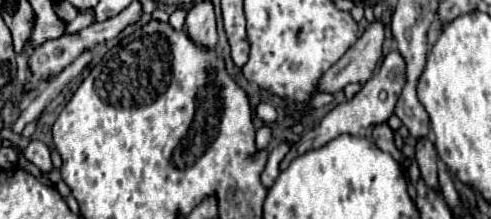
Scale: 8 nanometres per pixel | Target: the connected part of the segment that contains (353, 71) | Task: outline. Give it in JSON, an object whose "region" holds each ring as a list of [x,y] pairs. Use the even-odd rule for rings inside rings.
{"region":[[[374,21],[362,37],[318,79],[316,91],[322,93],[338,93],[348,83],[360,83],[364,85],[372,71],[382,57],[382,41],[384,41],[384,29],[380,21]]]}

